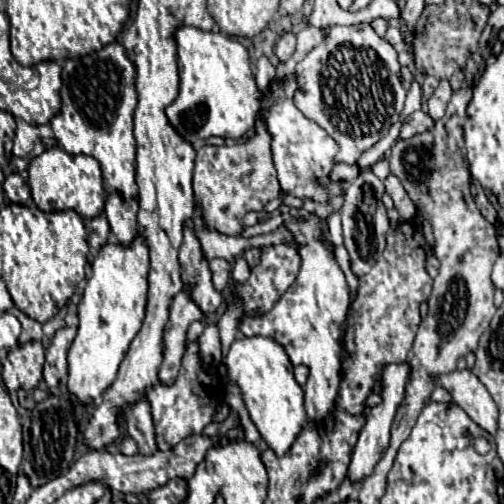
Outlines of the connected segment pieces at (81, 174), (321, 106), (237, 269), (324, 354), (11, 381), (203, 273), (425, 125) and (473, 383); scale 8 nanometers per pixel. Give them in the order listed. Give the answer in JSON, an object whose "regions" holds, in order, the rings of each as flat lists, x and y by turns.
{"regions":[[[54,146,40,156,36,156,28,166,28,186,36,206,42,212,54,210,74,210,82,218,94,218,102,214,106,192,102,188,102,170,92,156,68,154]],[[370,24,330,26,326,28,326,32,326,38,312,52,308,52,308,56,296,66,298,80,304,92,296,92,294,102,300,108,300,112,304,112,304,116,322,126,340,144,336,162,356,164,360,154,374,146,380,138,384,138,388,134,388,128,400,118,406,90,398,80,400,64,396,50,384,38,380,38]],[[238,258,232,268,232,284,242,284,242,282,246,282,248,276,250,276,250,268,248,268,246,260]],[[312,212,306,218,298,216,292,222,284,222,284,228,292,234,302,260,296,282,286,290,286,294,282,294,282,298,278,298,272,310,258,316,246,316,240,324,240,332,244,336,262,334,274,338,284,346,292,364,304,364,310,368,310,376,304,386,306,414,314,422,328,422,332,420,330,412,340,384,340,336,342,322,350,308,350,288,336,262,334,250,326,246,326,228,318,214]],[[27,342,11,350,2,365,6,388,10,391,20,388,28,392,34,390,43,376,44,362,45,348,41,342]],[[188,226,184,228,184,240,178,260,182,266,182,282,192,302,204,314,214,310,212,304,222,304,222,294,212,284,212,272,206,254,202,254,202,246,198,238,194,238,194,230]],[[414,112,410,114,400,130,400,138,412,138,414,134,422,134,422,130,432,130,434,128,434,120,426,114,426,112]],[[470,370,444,374,438,378,438,386,446,388,452,394,452,402,456,402,478,426,490,434,496,434,498,408,490,398,486,386]]]}

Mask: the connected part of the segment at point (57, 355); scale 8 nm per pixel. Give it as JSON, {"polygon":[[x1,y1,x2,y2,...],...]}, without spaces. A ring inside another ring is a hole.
{"polygon":[[64,326,62,330,58,330,58,334,54,334,54,338,50,340,50,344,46,348,46,362,52,366,52,372,60,380,60,386,64,386,66,378,68,378,66,354,70,350,70,344,72,344,74,336,76,336,76,328,74,326]]}

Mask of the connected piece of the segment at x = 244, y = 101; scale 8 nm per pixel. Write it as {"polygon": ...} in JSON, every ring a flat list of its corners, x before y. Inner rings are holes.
{"polygon":[[192,26,176,30,180,92,166,108,168,122,192,146,202,144,210,136,238,140,254,126,260,110,260,90,254,82,250,56,246,48,220,32,206,32]]}

